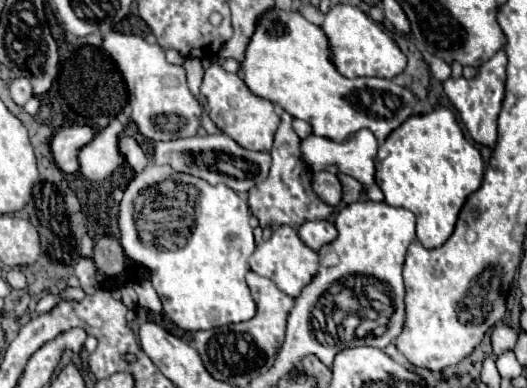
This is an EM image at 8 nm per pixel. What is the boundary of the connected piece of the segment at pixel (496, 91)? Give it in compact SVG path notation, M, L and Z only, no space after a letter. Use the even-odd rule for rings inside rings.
M500 50L498 54L494 54L488 62L484 62L478 68L478 74L470 80L466 78L448 78L444 82L444 92L450 98L450 102L454 104L454 108L458 110L462 122L466 124L470 136L478 142L484 144L488 148L492 148L496 144L496 120L502 108L502 100L504 100L504 90L506 90L506 52Z

